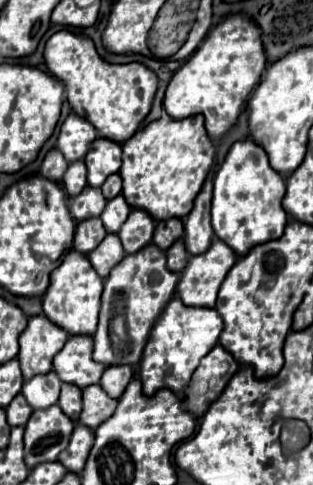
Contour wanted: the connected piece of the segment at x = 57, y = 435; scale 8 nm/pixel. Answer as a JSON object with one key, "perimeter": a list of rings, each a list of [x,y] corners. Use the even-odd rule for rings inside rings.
{"perimeter":[[[55,404],[45,410],[33,410],[25,426],[25,464],[35,468],[41,462],[57,460],[59,452],[67,448],[75,424],[63,416]]]}

